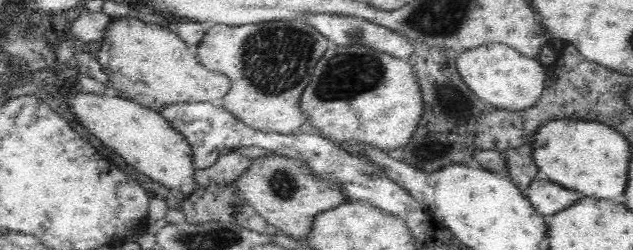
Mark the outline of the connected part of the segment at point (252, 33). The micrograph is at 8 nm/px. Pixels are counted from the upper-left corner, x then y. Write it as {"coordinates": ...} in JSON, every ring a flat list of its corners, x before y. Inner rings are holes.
{"coordinates":[[300,20,268,21,258,25,217,24,206,31,194,52,205,69,225,75,232,82,229,93,219,102,221,107,226,108,251,128,283,134,298,131,298,127,309,120,309,114,301,106,303,91,314,75,315,65,332,46,330,38]]}

